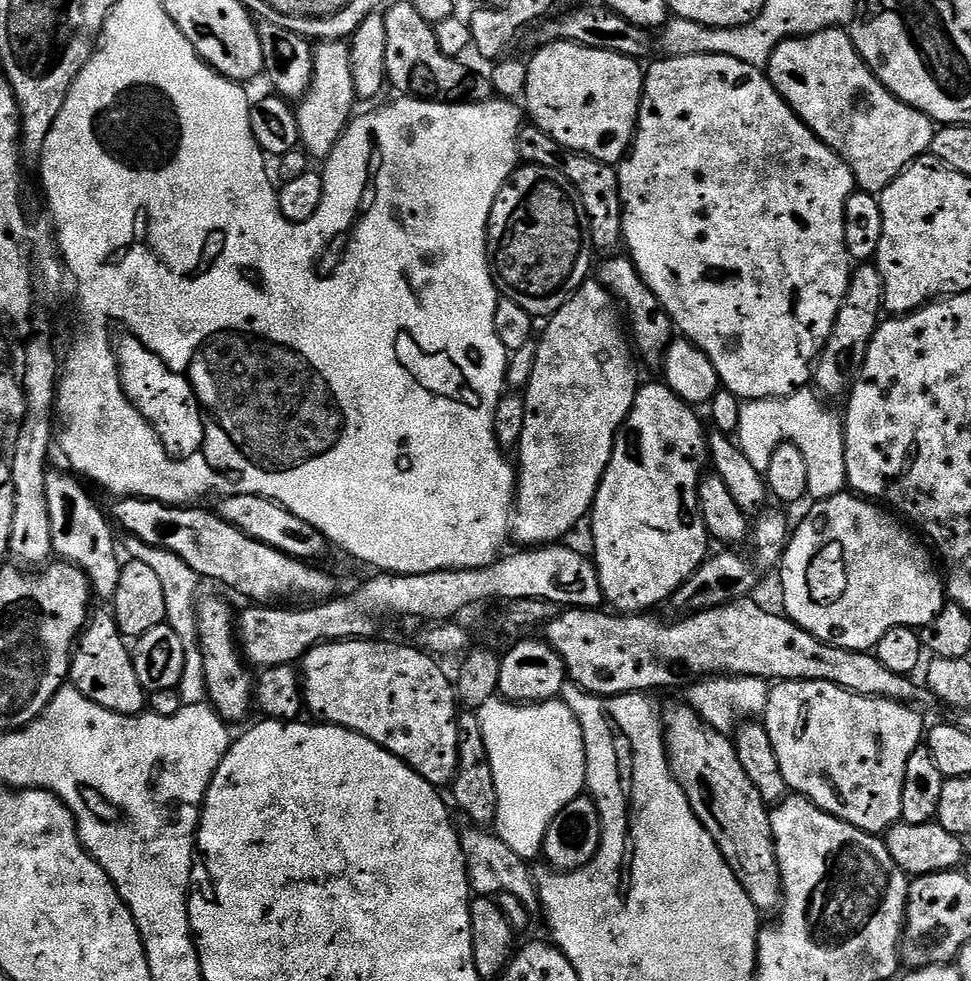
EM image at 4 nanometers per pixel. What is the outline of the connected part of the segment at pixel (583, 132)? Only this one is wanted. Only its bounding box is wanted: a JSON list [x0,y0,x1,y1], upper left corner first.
[526,42,645,165]

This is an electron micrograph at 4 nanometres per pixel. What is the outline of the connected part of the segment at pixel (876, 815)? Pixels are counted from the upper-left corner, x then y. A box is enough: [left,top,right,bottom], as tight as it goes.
[762,680,926,834]

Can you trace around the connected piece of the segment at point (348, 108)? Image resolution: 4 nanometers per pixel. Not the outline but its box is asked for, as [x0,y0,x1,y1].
[295,40,358,158]

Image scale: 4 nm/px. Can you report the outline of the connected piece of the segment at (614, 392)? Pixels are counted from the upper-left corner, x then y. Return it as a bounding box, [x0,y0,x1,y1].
[510,279,638,546]

